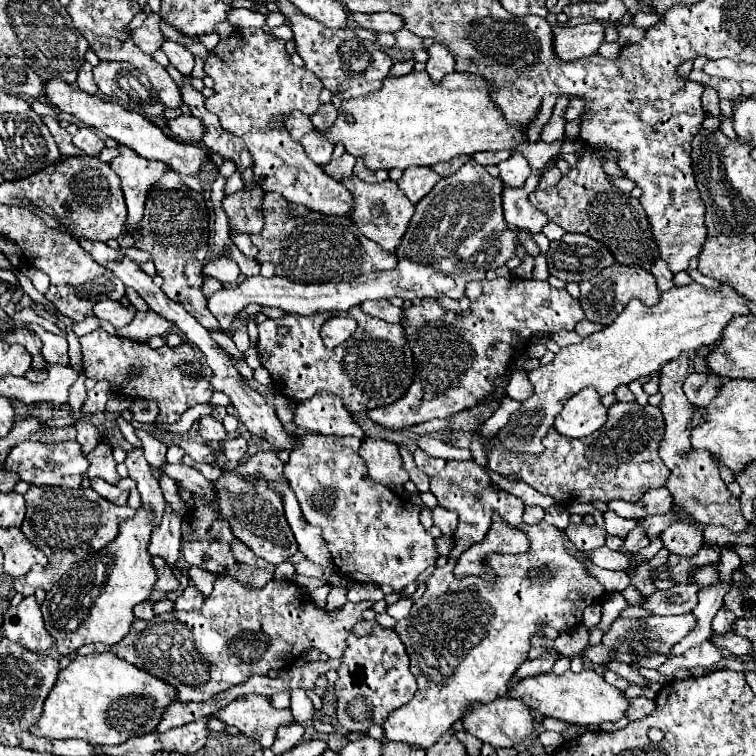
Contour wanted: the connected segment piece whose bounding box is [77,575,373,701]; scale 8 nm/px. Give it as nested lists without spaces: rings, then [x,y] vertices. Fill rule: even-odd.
[[[219,575],[199,611],[169,611],[149,621],[135,619],[123,643],[115,647],[87,645],[77,655],[111,651],[175,687],[177,701],[207,701],[227,687],[245,683],[251,675],[267,675],[269,669],[289,667],[307,649],[341,657],[351,627],[363,619],[363,609],[371,605],[371,601],[347,601],[341,609],[327,611],[315,607],[311,597],[293,581],[273,579],[261,589],[251,589],[229,575]]]

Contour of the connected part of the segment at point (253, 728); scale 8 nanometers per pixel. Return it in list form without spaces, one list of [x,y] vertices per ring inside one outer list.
[[[243,695],[227,707],[215,711],[215,717],[225,725],[233,725],[241,733],[257,739],[265,749],[273,745],[277,727],[295,721],[289,709],[271,707],[269,699],[263,695]]]

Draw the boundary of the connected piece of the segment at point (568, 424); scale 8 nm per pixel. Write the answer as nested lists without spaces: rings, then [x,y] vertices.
[[[587,387],[565,403],[553,427],[559,435],[577,439],[577,437],[587,437],[595,433],[599,427],[603,427],[605,417],[607,409],[601,405],[599,395],[595,395],[595,391]]]

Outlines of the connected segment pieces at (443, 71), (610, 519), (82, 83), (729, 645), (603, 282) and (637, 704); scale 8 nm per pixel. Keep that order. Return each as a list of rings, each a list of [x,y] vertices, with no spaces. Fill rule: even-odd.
[[[439,43],[431,45],[427,53],[429,53],[427,73],[431,75],[433,83],[441,83],[441,79],[455,69],[455,59],[445,47],[439,47]]]
[[[607,511],[603,513],[603,519],[605,519],[605,529],[609,535],[615,535],[615,537],[621,537],[625,539],[627,533],[637,525],[635,519],[623,519],[619,515],[615,515],[613,511]]]
[[[83,63],[83,67],[79,69],[79,77],[77,77],[77,87],[89,95],[97,95],[99,89],[95,85],[95,79],[93,79],[93,73],[91,73],[91,65],[89,63]]]
[[[719,635],[715,639],[711,639],[711,643],[715,647],[721,647],[721,649],[727,649],[731,655],[745,655],[745,653],[751,653],[751,641],[749,639],[743,639],[741,635]]]
[[[611,265],[607,269],[603,269],[597,277],[593,277],[589,281],[583,281],[579,287],[581,287],[579,303],[581,303],[583,311],[585,311],[585,319],[593,321],[593,323],[601,323],[603,327],[607,327],[611,321],[615,321],[615,317],[623,311],[623,307],[631,299],[639,299],[647,307],[653,307],[661,299],[661,293],[657,289],[653,273],[649,273],[649,271],[641,269],[641,267]]]
[[[635,697],[635,699],[629,699],[629,709],[627,709],[627,715],[625,717],[629,721],[637,721],[637,719],[649,715],[653,709],[655,709],[655,701],[653,699]]]

